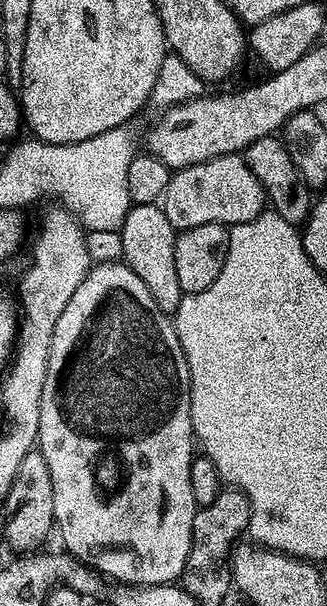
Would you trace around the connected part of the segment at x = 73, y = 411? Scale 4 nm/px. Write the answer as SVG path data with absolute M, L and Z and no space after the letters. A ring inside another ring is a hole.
M124 261L117 262L101 262L90 269L89 274L83 280L83 284L79 284L79 288L75 288L75 294L71 296L71 300L67 300L67 308L63 308L62 315L55 322L55 336L51 336L51 352L47 360L47 380L43 384L43 400L41 401L41 411L39 412L39 432L37 433L37 446L39 453L43 456L43 460L47 460L47 472L51 472L51 492L53 493L53 521L56 529L61 530L61 542L66 551L78 558L82 564L89 566L92 570L96 570L102 578L113 584L123 586L167 586L176 583L180 579L181 574L185 571L187 564L187 556L191 552L191 536L193 535L193 525L195 524L195 512L198 504L195 495L191 492L191 464L195 457L195 435L193 433L193 421L191 420L191 400L189 399L189 365L185 359L183 348L179 344L179 336L177 330L173 326L173 319L170 315L164 314L159 308L159 304L155 304L155 300L151 300L151 292L147 292L143 280L139 280L139 276L135 276L135 272L131 272L131 268L125 265Z

